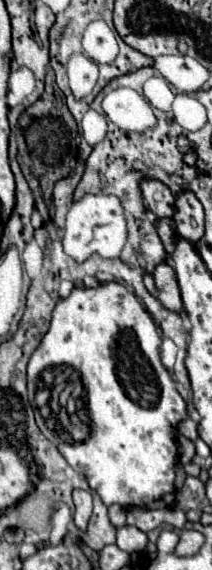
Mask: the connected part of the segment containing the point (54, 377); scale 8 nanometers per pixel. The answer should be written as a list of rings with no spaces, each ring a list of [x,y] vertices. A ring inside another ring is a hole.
[[[112,280],[106,284],[98,284],[96,288],[74,288],[68,298],[62,298],[52,312],[50,328],[48,328],[46,336],[42,338],[42,344],[36,348],[36,352],[32,354],[32,358],[28,362],[28,398],[30,398],[30,406],[36,414],[38,428],[60,450],[60,454],[66,458],[66,462],[74,470],[78,470],[86,476],[90,488],[94,492],[98,492],[98,496],[102,498],[102,502],[106,506],[120,504],[124,508],[140,506],[140,508],[148,508],[148,510],[174,506],[174,464],[178,460],[176,430],[178,430],[180,420],[186,418],[186,402],[180,396],[180,392],[176,390],[176,384],[170,378],[168,370],[160,362],[160,354],[158,354],[160,342],[162,340],[158,336],[156,324],[150,318],[150,314],[146,312],[146,308],[142,308],[142,302],[128,288],[124,288],[122,284]]]

